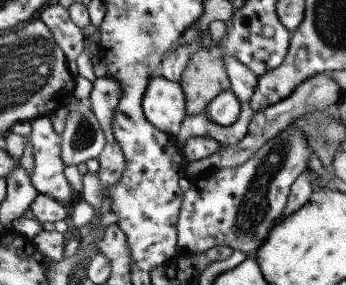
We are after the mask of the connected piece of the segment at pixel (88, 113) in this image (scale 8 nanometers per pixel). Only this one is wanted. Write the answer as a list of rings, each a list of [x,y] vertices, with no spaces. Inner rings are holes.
[[[92,98],[71,103],[66,132],[63,135],[62,153],[68,167],[84,164],[99,158],[108,146],[108,138],[98,115],[94,113]]]

